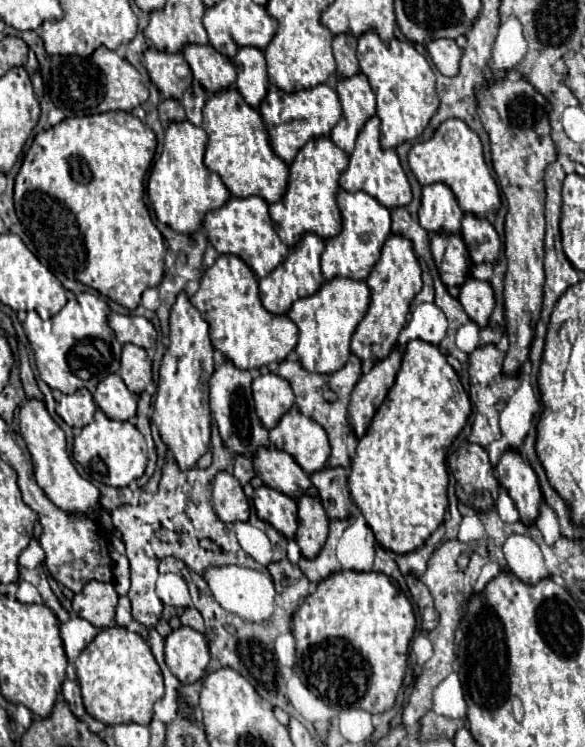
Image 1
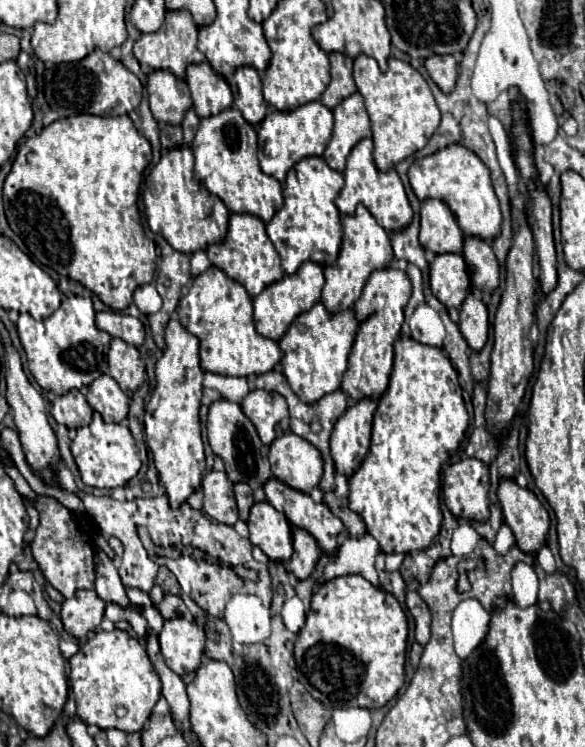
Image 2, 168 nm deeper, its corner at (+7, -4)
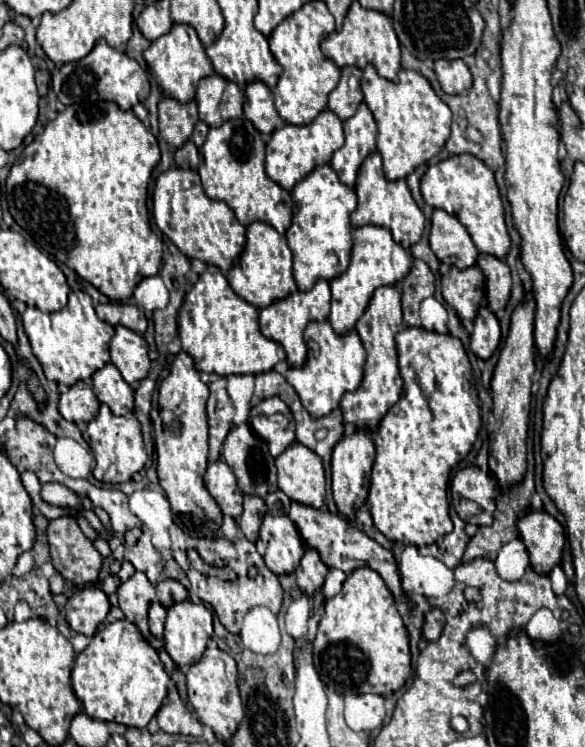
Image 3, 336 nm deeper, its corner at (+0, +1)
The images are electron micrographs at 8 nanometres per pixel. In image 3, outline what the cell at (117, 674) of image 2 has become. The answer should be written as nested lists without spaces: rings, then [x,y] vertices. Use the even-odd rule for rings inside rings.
[[[127,619],[101,627],[89,647],[77,655],[71,671],[71,687],[83,703],[83,711],[99,721],[115,721],[127,727],[147,727],[167,697],[171,677],[159,653],[147,643],[137,625]]]

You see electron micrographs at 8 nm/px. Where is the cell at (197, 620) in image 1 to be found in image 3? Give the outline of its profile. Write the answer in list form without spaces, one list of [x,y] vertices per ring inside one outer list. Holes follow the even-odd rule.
[[[163,579],[155,585],[157,589],[157,601],[163,605],[163,607],[171,607],[173,603],[179,603],[179,601],[185,601],[189,597],[187,589],[175,581],[175,579]]]

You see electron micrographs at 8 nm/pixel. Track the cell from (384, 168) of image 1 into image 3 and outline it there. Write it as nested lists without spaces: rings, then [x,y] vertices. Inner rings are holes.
[[[371,153],[365,159],[365,163],[361,165],[357,185],[355,185],[355,193],[357,193],[359,203],[357,203],[357,209],[351,215],[351,225],[353,227],[363,227],[363,225],[387,227],[391,231],[391,237],[405,251],[409,251],[411,245],[415,245],[421,239],[423,229],[425,229],[425,217],[423,217],[421,209],[417,207],[417,203],[413,201],[411,191],[409,191],[405,181],[387,181],[385,179],[379,153]]]

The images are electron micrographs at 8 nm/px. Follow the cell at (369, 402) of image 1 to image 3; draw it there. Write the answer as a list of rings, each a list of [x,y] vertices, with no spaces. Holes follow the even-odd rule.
[[[353,431],[349,437],[343,437],[341,443],[337,443],[333,451],[331,461],[331,479],[333,479],[333,499],[339,509],[339,513],[353,521],[359,507],[367,501],[369,495],[369,479],[371,479],[371,467],[375,459],[375,445],[369,431]]]

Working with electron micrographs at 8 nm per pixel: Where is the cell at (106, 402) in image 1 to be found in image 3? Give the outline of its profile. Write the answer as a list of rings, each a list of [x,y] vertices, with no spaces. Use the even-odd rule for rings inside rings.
[[[113,363],[97,369],[93,373],[93,391],[101,403],[105,403],[113,415],[131,415],[133,413],[133,389],[121,379],[121,373]]]

